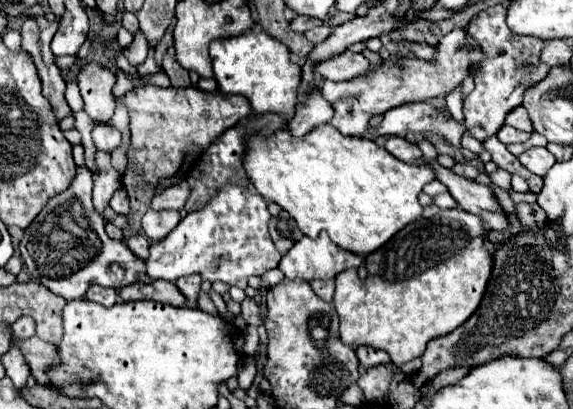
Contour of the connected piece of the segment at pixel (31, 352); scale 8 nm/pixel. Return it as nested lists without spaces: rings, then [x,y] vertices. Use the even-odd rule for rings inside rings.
[[[38,337],[26,339],[16,343],[16,347],[24,353],[30,369],[32,369],[32,377],[40,383],[40,385],[48,385],[48,369],[58,365],[58,347],[54,343],[46,343]]]

